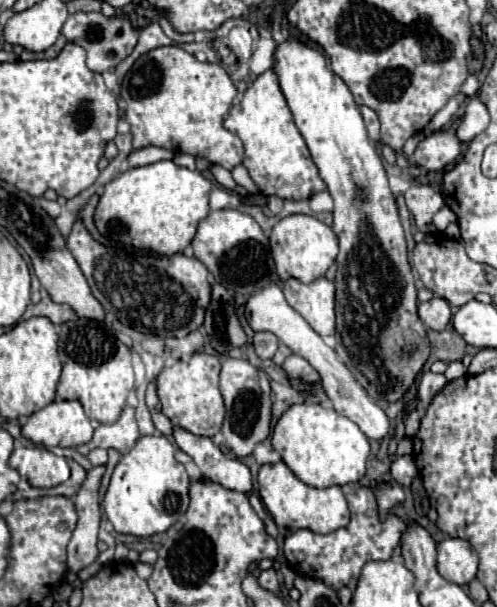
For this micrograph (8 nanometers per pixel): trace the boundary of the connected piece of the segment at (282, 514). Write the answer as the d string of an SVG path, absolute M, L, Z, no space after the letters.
M283 462L261 466L257 478L259 478L259 496L277 526L287 528L291 532L299 528L307 528L317 534L329 534L329 532L335 532L337 528L347 526L349 508L341 492L341 486L319 490L309 484L303 484Z

